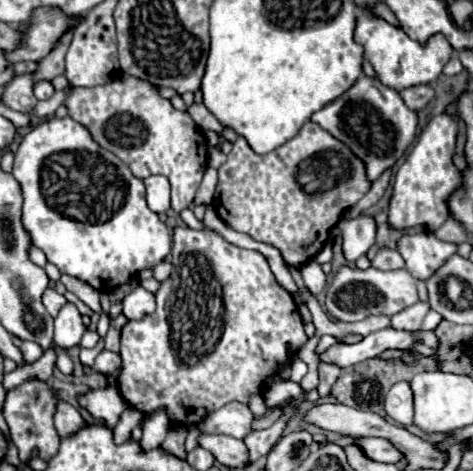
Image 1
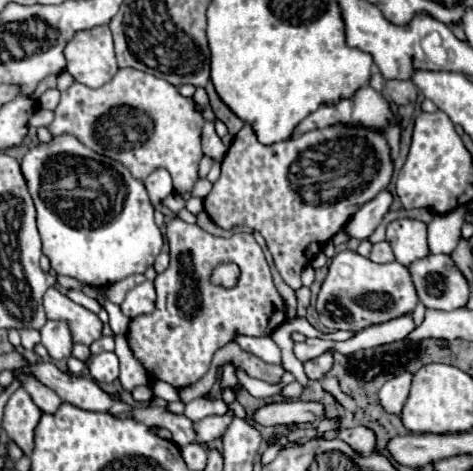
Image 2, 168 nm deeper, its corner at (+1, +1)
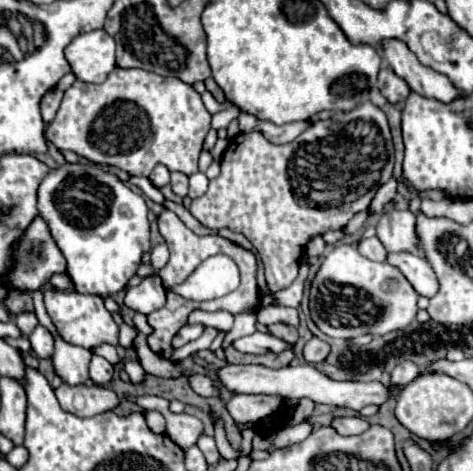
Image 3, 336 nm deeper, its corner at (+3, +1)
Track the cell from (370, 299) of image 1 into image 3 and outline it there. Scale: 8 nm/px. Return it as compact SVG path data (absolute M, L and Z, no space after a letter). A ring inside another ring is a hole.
M335 245L311 285L311 319L329 337L351 339L365 333L385 335L407 327L417 315L417 293L397 267L365 259L355 245Z

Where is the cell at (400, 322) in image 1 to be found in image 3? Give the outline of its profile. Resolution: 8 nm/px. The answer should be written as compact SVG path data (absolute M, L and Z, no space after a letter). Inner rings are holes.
M253 333L249 337L241 337L233 343L233 347L241 353L253 353L253 355L263 355L263 353L281 353L289 349L291 345L279 337L267 335L267 333Z

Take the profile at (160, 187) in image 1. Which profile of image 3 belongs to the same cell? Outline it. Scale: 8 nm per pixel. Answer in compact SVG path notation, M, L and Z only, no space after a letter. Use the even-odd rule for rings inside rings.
M157 165L157 167L151 171L149 179L151 179L151 183L153 183L157 189L169 185L169 171L167 171L167 167L165 167L165 165Z

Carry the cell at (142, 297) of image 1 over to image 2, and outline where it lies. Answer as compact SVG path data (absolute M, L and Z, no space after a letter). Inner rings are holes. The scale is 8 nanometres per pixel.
M145 281L145 283L133 287L127 293L125 301L121 303L121 311L131 319L151 313L153 309L155 309L155 287L151 281Z

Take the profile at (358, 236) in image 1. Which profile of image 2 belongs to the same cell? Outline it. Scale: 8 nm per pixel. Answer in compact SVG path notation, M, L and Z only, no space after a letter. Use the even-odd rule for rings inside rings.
M387 189L381 191L375 199L371 199L369 203L365 203L353 215L353 219L347 223L345 231L351 237L355 237L355 239L367 239L375 231L375 227L381 223L383 215L389 211L391 203L393 203L393 195Z

